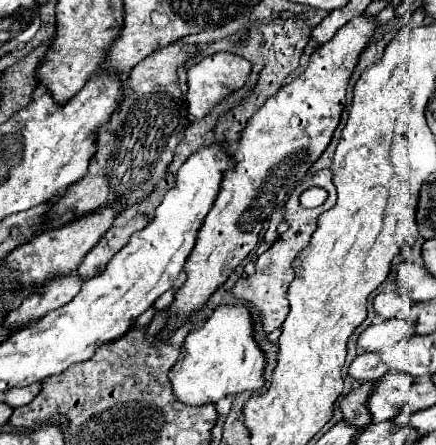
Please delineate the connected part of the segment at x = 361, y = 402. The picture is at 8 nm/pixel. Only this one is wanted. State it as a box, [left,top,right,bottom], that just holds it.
[341,381,373,429]

